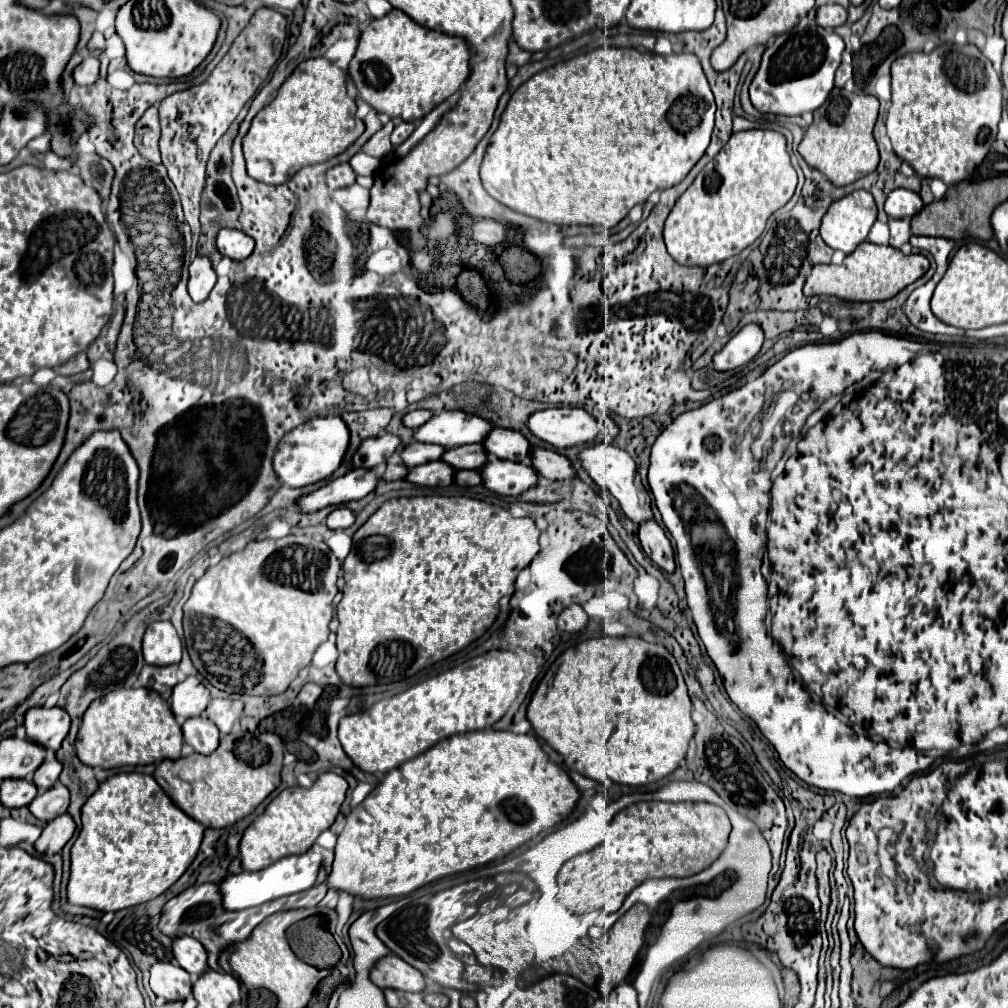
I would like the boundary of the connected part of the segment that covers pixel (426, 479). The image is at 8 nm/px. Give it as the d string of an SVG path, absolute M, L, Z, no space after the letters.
M437 460L411 468L407 480L419 486L451 486L453 472L455 470L449 468L449 464L441 464L441 460Z

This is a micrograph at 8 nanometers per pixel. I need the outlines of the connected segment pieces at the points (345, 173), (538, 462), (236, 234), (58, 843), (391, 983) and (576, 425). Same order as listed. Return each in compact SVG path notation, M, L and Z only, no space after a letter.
M337 164L337 166L333 166L333 168L327 170L325 180L327 180L327 186L331 190L337 190L337 188L351 186L355 182L355 176L357 174L353 172L353 168L349 164Z
M535 448L535 454L533 454L533 468L549 478L549 480L567 480L567 478L575 478L577 472L573 468L573 464L559 452L555 450L545 450L545 448Z
M223 228L217 236L217 250L233 260L245 260L253 252L253 248L255 248L253 238L247 236L243 230Z
M69 814L57 816L57 820L51 820L43 828L41 836L35 842L35 850L39 854L59 854L61 848L73 836L73 832L75 832L75 822L71 820L71 816Z
M387 954L373 966L371 982L379 988L395 988L405 992L423 992L425 988L423 974L397 954Z
M547 408L535 412L527 426L531 432L553 444L555 448L571 448L587 442L595 442L599 436L615 438L619 434L619 426L603 416L603 422L589 414L583 408Z

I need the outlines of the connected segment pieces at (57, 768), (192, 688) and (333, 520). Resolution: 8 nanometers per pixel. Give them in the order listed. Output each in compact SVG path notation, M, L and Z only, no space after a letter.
M57 760L53 762L43 762L37 772L33 774L33 784L39 788L39 790L49 790L55 786L57 778L61 774L61 764Z
M187 676L173 688L171 710L179 724L183 724L187 718L201 716L207 704L209 704L209 690L195 676Z
M335 508L327 516L327 526L337 530L337 528L349 528L355 522L355 514L349 508Z

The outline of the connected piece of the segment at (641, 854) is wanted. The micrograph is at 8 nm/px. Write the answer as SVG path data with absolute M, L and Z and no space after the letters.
M637 802L617 812L607 824L601 846L567 860L559 874L559 902L575 914L613 908L617 912L627 894L649 878L685 878L705 870L727 844L731 832L723 808L709 802Z

